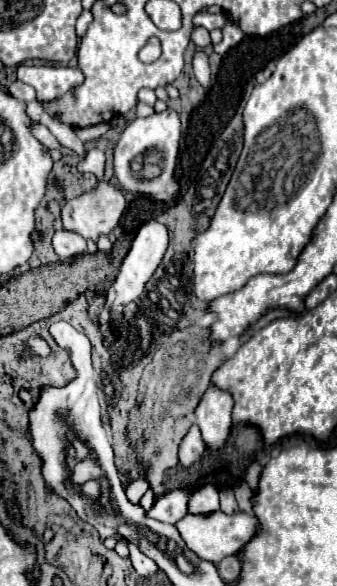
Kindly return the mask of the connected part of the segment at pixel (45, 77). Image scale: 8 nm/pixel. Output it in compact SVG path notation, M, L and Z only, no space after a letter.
M20 65L18 81L36 89L36 95L42 103L50 103L60 99L64 93L80 87L84 83L84 75L78 67L62 67L62 65Z

